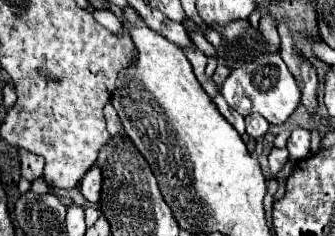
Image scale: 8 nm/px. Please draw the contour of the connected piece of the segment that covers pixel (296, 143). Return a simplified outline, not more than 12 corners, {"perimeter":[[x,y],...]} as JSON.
{"perimeter":[[294,129],[287,142],[289,157],[310,153],[310,133]]}

